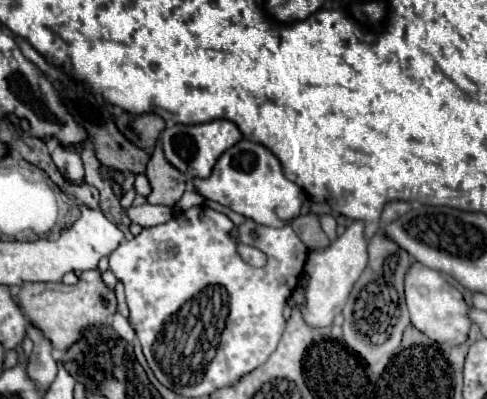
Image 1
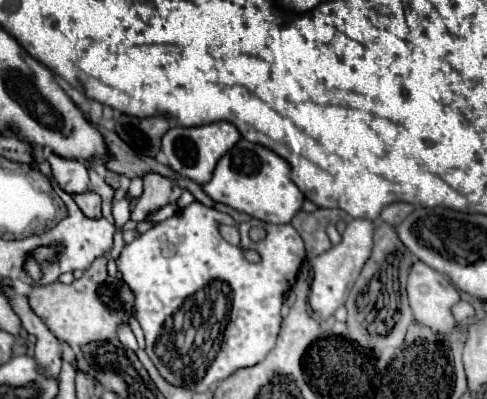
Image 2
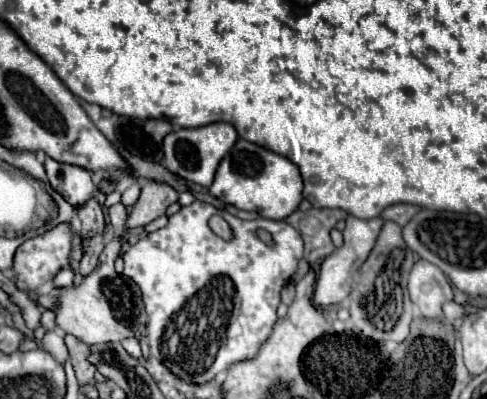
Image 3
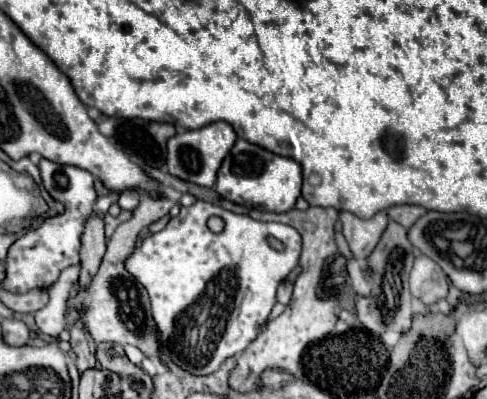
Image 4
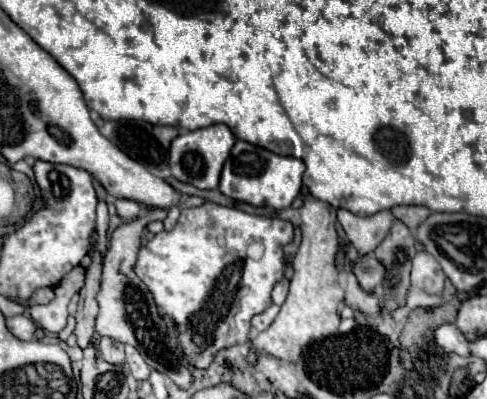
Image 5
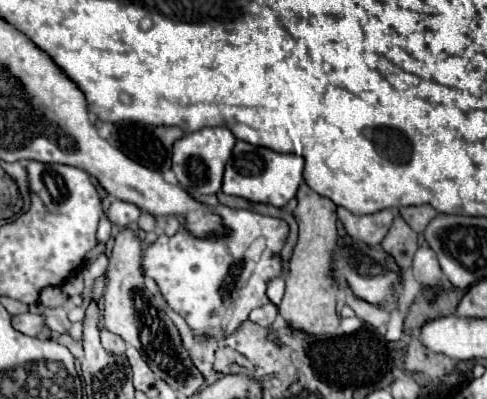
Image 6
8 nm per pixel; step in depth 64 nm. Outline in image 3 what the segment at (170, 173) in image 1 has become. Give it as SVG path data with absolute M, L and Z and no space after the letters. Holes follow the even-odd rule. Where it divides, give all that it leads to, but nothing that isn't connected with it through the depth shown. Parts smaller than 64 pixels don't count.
M148 180L148 184L142 188L138 202L134 204L134 208L128 216L126 226L136 228L136 226L144 226L144 224L152 222L154 218L162 216L172 202L178 202L178 192L170 184L164 184L158 180Z

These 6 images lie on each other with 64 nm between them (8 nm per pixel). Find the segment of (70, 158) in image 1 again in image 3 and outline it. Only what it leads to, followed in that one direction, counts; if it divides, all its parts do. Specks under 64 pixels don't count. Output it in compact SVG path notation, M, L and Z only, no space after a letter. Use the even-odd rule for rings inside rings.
M46 158L44 162L48 180L56 192L60 192L70 204L78 206L94 196L94 182L92 174L86 168L72 166L72 164L62 164L52 158Z

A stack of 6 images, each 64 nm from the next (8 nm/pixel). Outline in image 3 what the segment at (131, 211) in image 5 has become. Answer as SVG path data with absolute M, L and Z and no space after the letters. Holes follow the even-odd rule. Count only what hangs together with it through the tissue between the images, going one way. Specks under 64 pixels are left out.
M134 182L128 190L122 192L122 204L124 204L124 206L132 206L132 204L136 204L138 196L140 196L140 184Z

